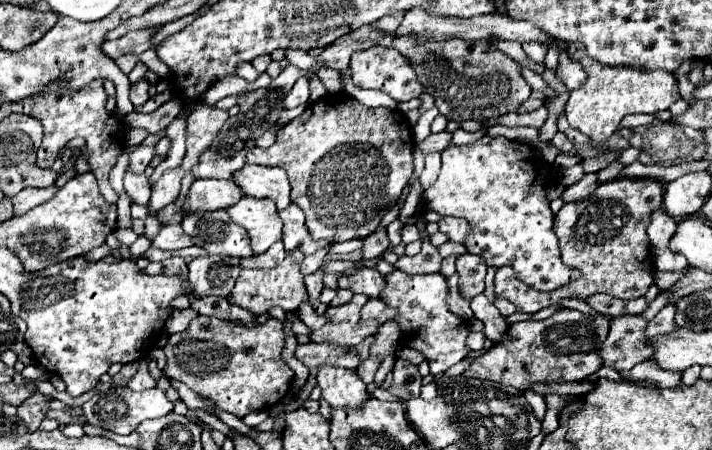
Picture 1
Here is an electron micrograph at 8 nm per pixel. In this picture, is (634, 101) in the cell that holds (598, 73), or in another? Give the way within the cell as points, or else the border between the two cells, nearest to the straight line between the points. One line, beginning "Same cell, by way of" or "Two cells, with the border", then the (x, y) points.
Same cell, by way of (619, 97)

